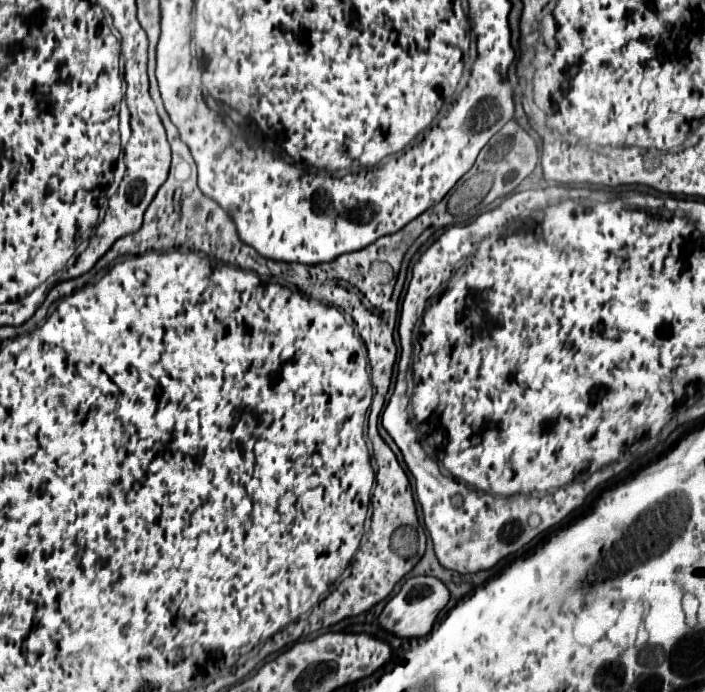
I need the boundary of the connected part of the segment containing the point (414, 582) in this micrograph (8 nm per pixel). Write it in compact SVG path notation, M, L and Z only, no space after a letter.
M412 576L408 578L400 592L392 598L392 602L386 604L382 616L378 618L380 626L394 632L396 636L402 638L418 638L424 636L432 630L438 612L448 604L450 598L450 590L446 590L446 584L440 582L440 578L434 576Z

